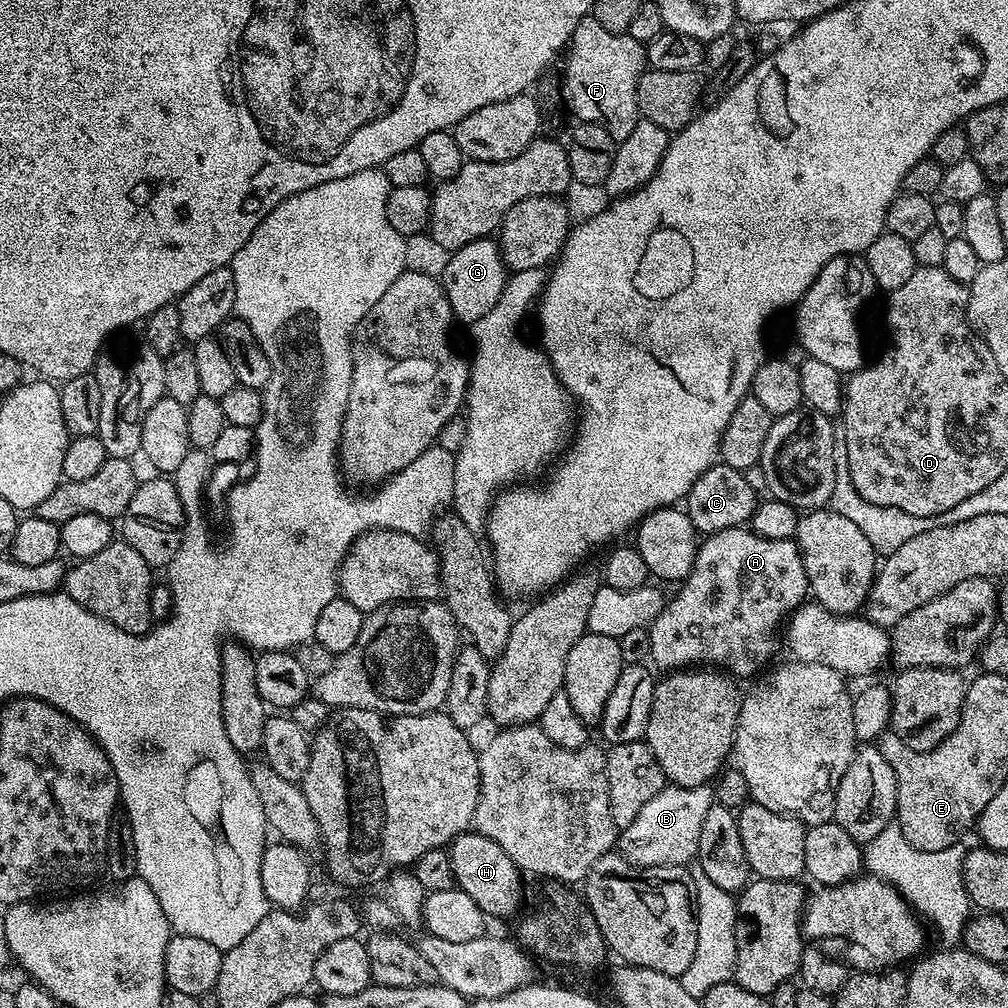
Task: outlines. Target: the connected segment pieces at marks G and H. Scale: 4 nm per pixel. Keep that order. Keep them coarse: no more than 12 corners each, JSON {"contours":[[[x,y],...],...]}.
{"contours":[[[495,239],[438,272],[452,315],[471,326],[502,298],[510,269]],[[469,830],[447,853],[455,887],[485,917],[521,911],[522,872]]]}

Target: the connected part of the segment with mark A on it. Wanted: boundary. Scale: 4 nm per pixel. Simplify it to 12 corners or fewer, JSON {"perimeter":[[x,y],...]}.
{"perimeter":[[705,535],[647,629],[663,670],[755,677],[809,599],[795,539]]}

